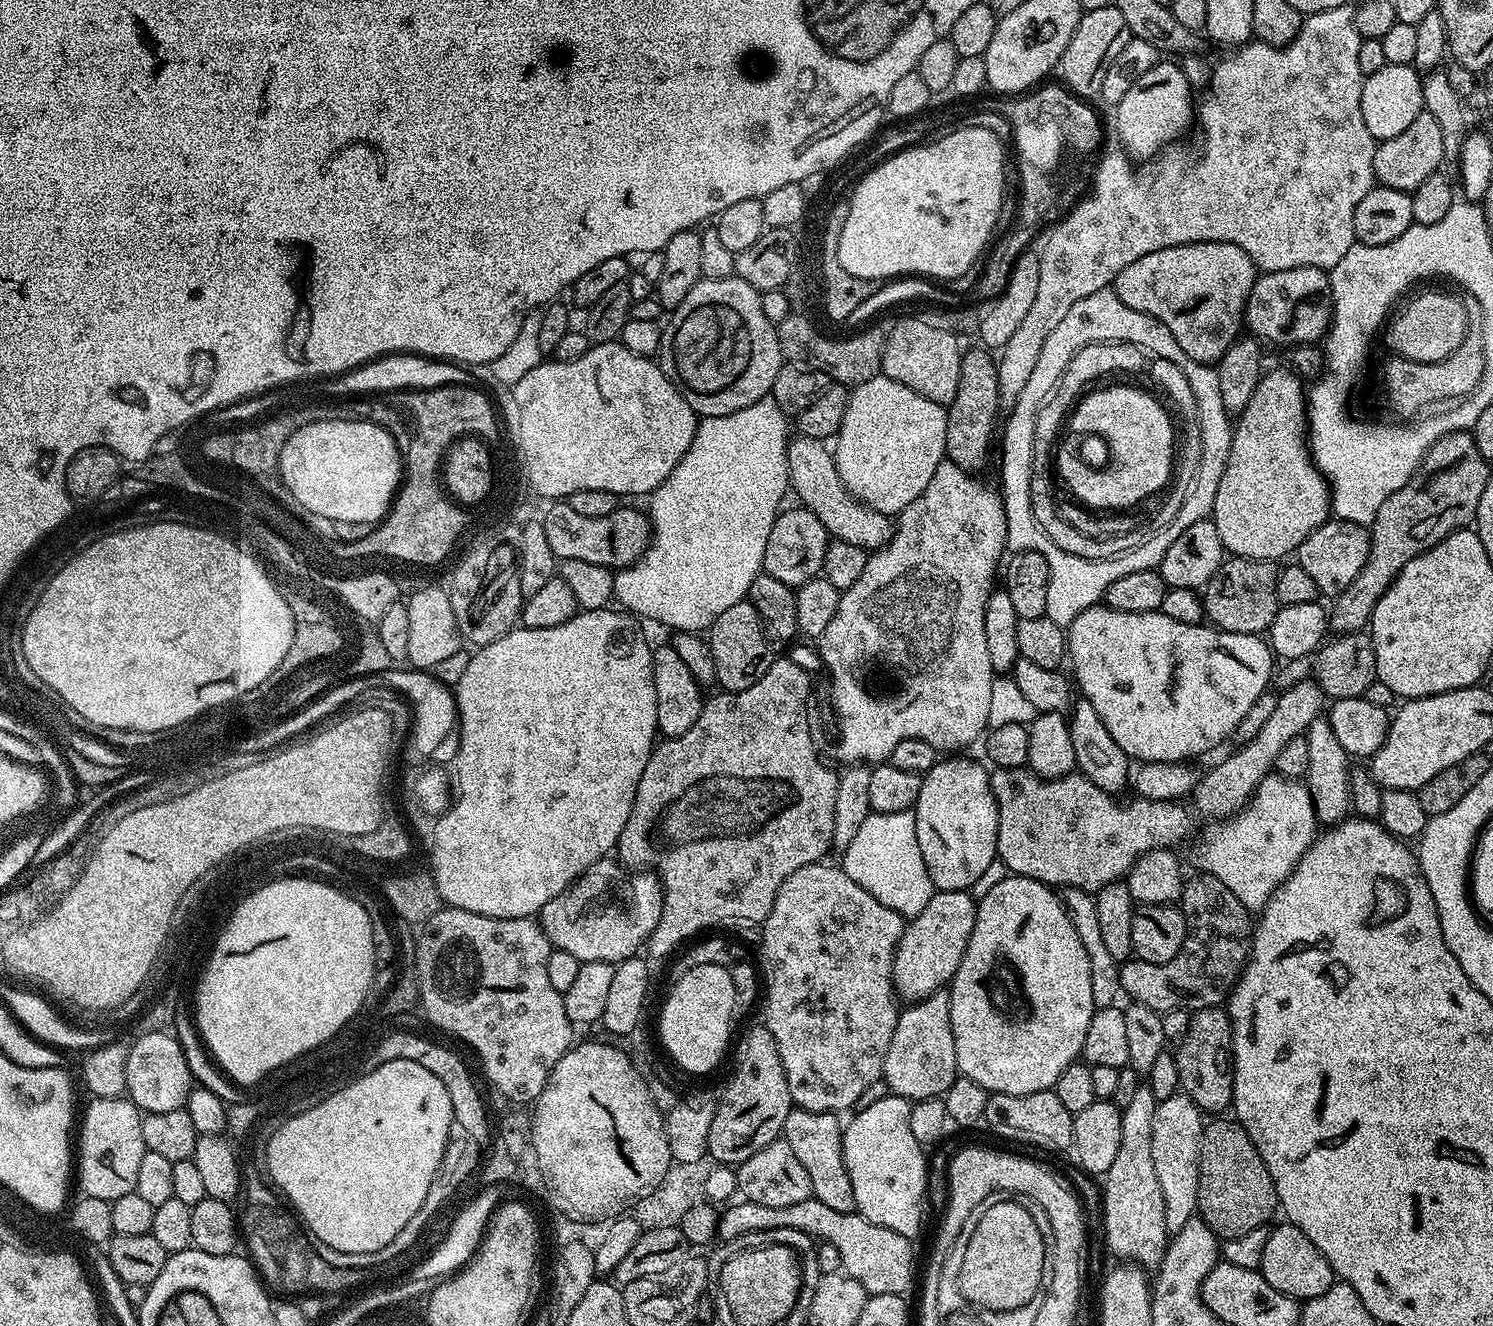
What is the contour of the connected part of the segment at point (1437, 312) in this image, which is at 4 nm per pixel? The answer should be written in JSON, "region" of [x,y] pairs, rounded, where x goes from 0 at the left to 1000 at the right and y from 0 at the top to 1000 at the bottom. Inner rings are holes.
{"region":[[[954,220],[947,224],[938,234],[938,239],[934,241],[928,247],[930,262],[938,271],[946,271],[948,275],[965,275],[981,262],[983,235],[979,227],[967,220]]]}

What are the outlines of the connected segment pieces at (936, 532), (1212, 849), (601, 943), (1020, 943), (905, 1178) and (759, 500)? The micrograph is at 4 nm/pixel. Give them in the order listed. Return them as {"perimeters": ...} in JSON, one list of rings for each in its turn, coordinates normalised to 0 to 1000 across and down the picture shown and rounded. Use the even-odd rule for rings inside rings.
{"perimeters":[[[[632,346],[626,354],[626,360],[623,360],[623,367],[607,382],[599,390],[597,404],[591,413],[587,413],[582,419],[580,424],[580,430],[572,442],[565,444],[561,454],[561,463],[559,463],[556,472],[548,480],[549,486],[549,498],[557,512],[557,534],[560,536],[560,549],[563,551],[563,561],[557,564],[557,567],[563,573],[563,577],[570,578],[577,575],[581,575],[586,578],[594,574],[597,571],[599,563],[607,557],[618,557],[619,560],[623,560],[628,566],[632,564],[646,564],[651,561],[654,557],[660,554],[662,547],[662,530],[664,517],[666,512],[666,506],[664,502],[662,491],[660,490],[660,470],[661,452],[663,451],[666,437],[668,437],[668,429],[674,419],[674,385],[672,377],[669,370],[662,365],[658,365],[650,356],[644,354],[639,348]]],[[[850,584],[841,594],[838,603],[825,617],[818,618],[801,640],[804,658],[816,662],[837,689],[846,688],[857,666],[868,655],[868,651],[883,627],[880,605],[875,590]]],[[[405,647],[395,653],[381,670],[376,671],[376,674],[368,677],[368,680],[366,680],[366,683],[362,685],[360,699],[370,711],[370,716],[379,716],[379,719],[384,719],[384,722],[387,722],[389,727],[406,725],[414,728],[427,720],[433,713],[437,702],[443,692],[444,683],[445,667],[439,657],[421,657],[412,648]]],[[[677,659],[673,661],[671,665],[668,665],[666,671],[656,676],[652,692],[652,701],[648,708],[647,719],[644,719],[644,725],[638,736],[636,747],[638,750],[636,771],[639,777],[639,795],[642,811],[655,816],[655,819],[658,819],[662,825],[670,824],[677,827],[684,827],[707,821],[709,810],[711,810],[714,804],[721,802],[724,799],[727,786],[727,777],[730,774],[730,768],[735,761],[733,749],[730,747],[730,722],[727,722],[727,716],[725,714],[722,704],[719,702],[717,692],[714,692],[714,686],[709,675],[703,667],[695,665],[693,662]]],[[[591,826],[585,833],[579,832],[573,839],[574,842],[565,848],[564,870],[567,885],[569,885],[573,913],[577,917],[588,925],[593,925],[593,928],[599,928],[599,931],[604,931],[608,935],[613,936],[616,922],[619,920],[619,895],[622,893],[620,867],[610,853],[612,830],[603,827]]],[[[516,297],[510,299],[508,303],[505,303],[505,306],[500,306],[492,312],[471,314],[466,321],[465,333],[462,336],[462,339],[459,339],[457,348],[454,348],[454,351],[451,351],[451,354],[447,358],[446,363],[443,363],[443,367],[441,367],[439,371],[436,372],[437,408],[435,409],[434,414],[430,418],[430,421],[427,421],[426,425],[423,425],[421,428],[416,428],[412,432],[412,455],[416,459],[420,460],[427,465],[432,465],[434,468],[440,468],[441,470],[445,471],[447,475],[471,477],[477,473],[477,470],[481,466],[481,463],[484,463],[484,460],[489,460],[489,457],[492,457],[492,454],[499,452],[505,436],[510,434],[512,428],[512,419],[513,418],[513,406],[516,406],[516,400],[524,385],[524,381],[526,379],[526,378],[524,379],[525,373],[528,373],[529,371],[529,363],[528,361],[528,331],[528,314],[526,314],[524,309],[521,306],[521,303],[518,303],[518,300]]]]}

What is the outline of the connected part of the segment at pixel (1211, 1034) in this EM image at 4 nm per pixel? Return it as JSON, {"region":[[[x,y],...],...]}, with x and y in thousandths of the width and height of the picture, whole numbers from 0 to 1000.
{"region":[[[819,759],[802,760],[798,764],[796,775],[792,784],[790,785],[786,796],[789,804],[789,813],[792,826],[796,827],[804,839],[814,839],[812,840],[820,840],[825,836],[825,771],[822,762]]]}

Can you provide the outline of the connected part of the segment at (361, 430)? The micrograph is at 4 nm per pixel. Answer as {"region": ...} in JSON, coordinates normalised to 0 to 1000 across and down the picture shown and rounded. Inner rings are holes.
{"region":[[[235,315],[233,317],[225,317],[208,317],[196,327],[196,330],[191,334],[188,342],[188,357],[192,367],[197,373],[197,376],[204,383],[206,386],[214,391],[217,394],[231,393],[231,394],[246,394],[252,395],[260,388],[261,382],[269,364],[269,341],[265,339],[265,335],[263,333],[263,329],[257,323],[254,323],[252,320],[248,320],[246,317],[239,317]]]}

